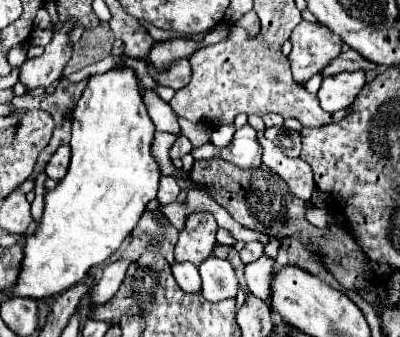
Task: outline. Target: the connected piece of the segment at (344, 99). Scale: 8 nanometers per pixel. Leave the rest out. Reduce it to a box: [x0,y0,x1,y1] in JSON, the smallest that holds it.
[317,72,365,112]

